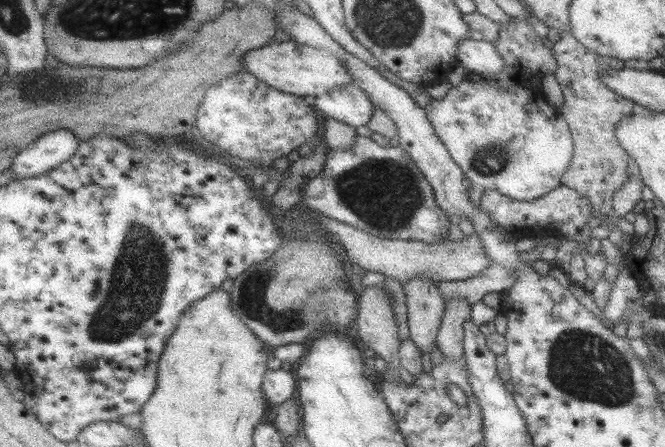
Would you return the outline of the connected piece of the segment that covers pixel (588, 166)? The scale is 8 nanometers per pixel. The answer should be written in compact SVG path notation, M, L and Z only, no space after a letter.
M563 32L558 36L551 48L556 60L554 77L563 93L563 104L558 109L569 127L573 143L572 159L560 178L560 184L582 194L594 215L612 218L613 193L627 180L630 160L614 137L614 128L619 120L633 112L635 103L607 89L601 83L600 74L607 69L623 67L623 62L587 50L570 33Z

